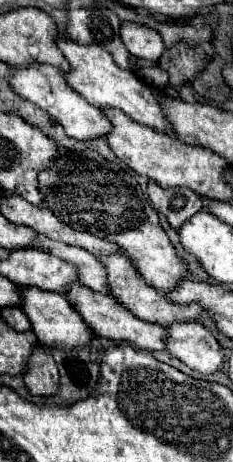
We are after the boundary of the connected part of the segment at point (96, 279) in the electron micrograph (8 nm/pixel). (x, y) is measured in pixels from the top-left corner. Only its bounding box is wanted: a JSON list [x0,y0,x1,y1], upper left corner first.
[38,236,110,294]

